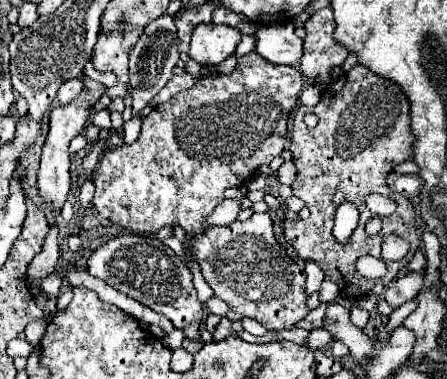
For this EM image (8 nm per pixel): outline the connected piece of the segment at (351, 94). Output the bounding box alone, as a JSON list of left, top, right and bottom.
[284,65,420,299]

